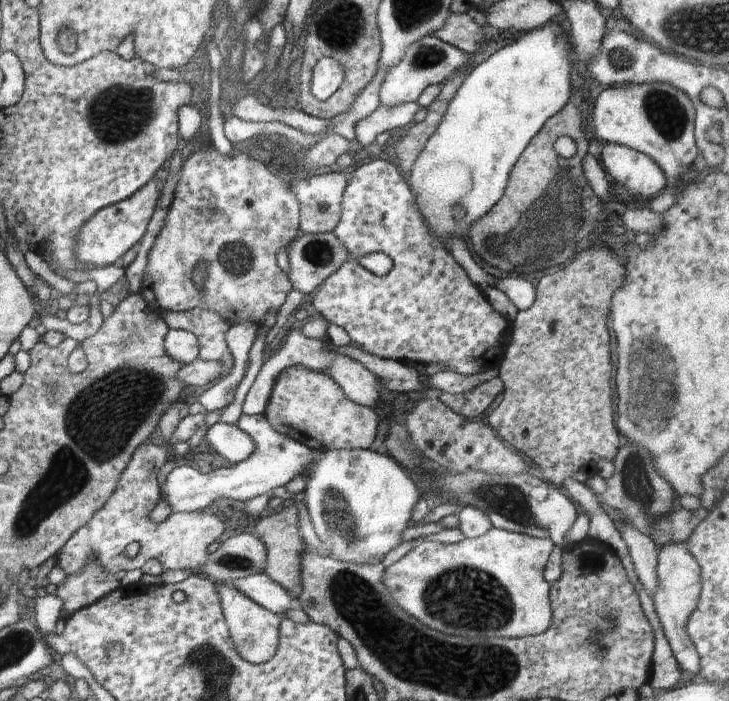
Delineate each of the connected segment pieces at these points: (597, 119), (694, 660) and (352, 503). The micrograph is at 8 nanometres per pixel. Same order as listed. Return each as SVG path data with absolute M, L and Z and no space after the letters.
M663 82L613 86L602 90L596 98L592 118L596 138L633 148L650 156L662 168L666 187L657 197L649 199L646 206L658 214L672 208L681 187L681 175L699 153L694 138L694 106L690 98L672 84Z
M666 544L664 548L659 549L656 570L658 586L651 596L655 611L679 667L697 679L700 672L700 656L687 635L686 623L698 606L702 590L700 565L685 545Z
M243 412L236 425L256 444L254 451L246 460L232 467L221 466L206 474L186 465L174 467L160 488L160 500L169 505L170 516L177 512L205 510L218 498L233 498L240 502L248 502L256 496L270 494L277 486L286 487L296 476L308 476L304 488L304 506L308 510L313 531L320 538L323 548L330 557L356 564L382 562L388 552L402 544L402 534L408 528L412 511L420 497L418 488L412 483L404 468L400 467L384 450L312 450L293 438L278 434L263 414L247 415Z

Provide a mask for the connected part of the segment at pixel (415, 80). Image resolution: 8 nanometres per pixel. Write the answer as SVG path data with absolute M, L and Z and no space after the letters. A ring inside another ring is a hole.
M434 35L420 38L418 42L410 44L400 62L386 72L386 76L384 76L380 85L379 104L382 104L382 106L398 106L398 104L404 104L404 102L417 102L426 86L446 82L446 79L450 78L449 76L452 73L468 66L474 60L478 60L478 62L482 60L479 53L478 58L475 58L475 55L462 52L459 48L440 40Z

